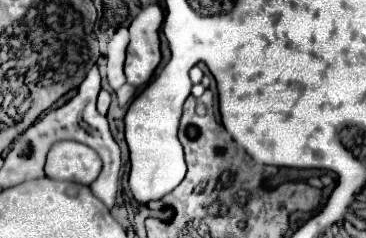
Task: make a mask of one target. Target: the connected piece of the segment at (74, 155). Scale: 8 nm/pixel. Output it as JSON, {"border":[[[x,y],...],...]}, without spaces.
{"border":[[[78,141],[54,143],[46,159],[46,175],[50,179],[90,185],[102,169],[98,153]]]}

